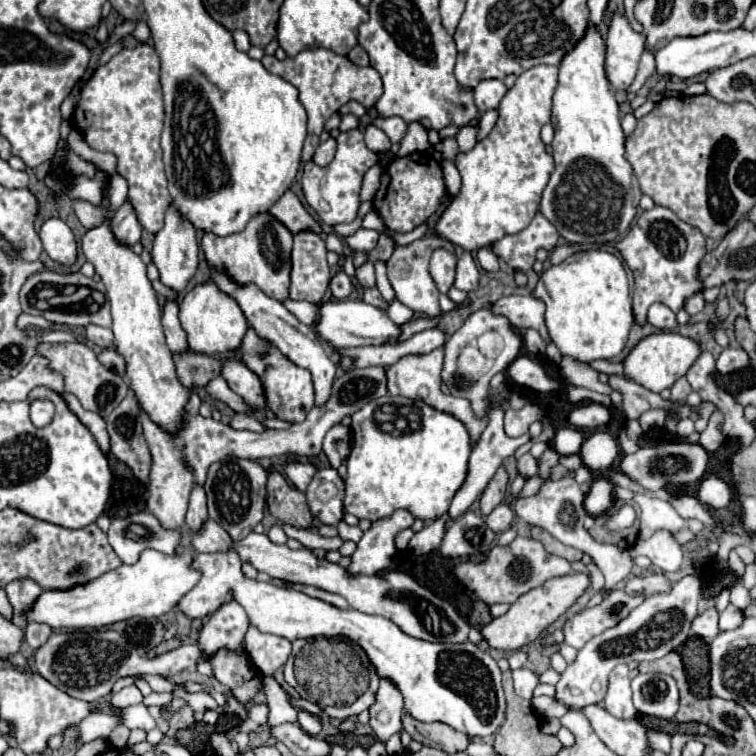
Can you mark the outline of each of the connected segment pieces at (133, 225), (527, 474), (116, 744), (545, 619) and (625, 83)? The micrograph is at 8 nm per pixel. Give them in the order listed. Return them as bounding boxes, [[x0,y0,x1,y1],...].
[[112,200,142,246],[518,452,538,478],[108,724,130,748],[482,572,590,650],[606,14,644,90]]

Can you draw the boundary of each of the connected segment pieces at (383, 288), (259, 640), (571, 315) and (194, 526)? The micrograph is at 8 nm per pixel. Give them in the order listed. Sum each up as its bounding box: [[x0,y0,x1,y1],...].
[[374,260,394,302],[245,626,290,676],[534,250,634,362],[186,486,208,532]]

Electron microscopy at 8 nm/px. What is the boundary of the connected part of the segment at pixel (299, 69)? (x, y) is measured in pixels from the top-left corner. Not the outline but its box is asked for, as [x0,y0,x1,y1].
[262,48,382,162]

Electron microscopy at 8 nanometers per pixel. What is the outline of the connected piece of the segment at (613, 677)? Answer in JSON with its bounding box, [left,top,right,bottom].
[604,664,640,720]

